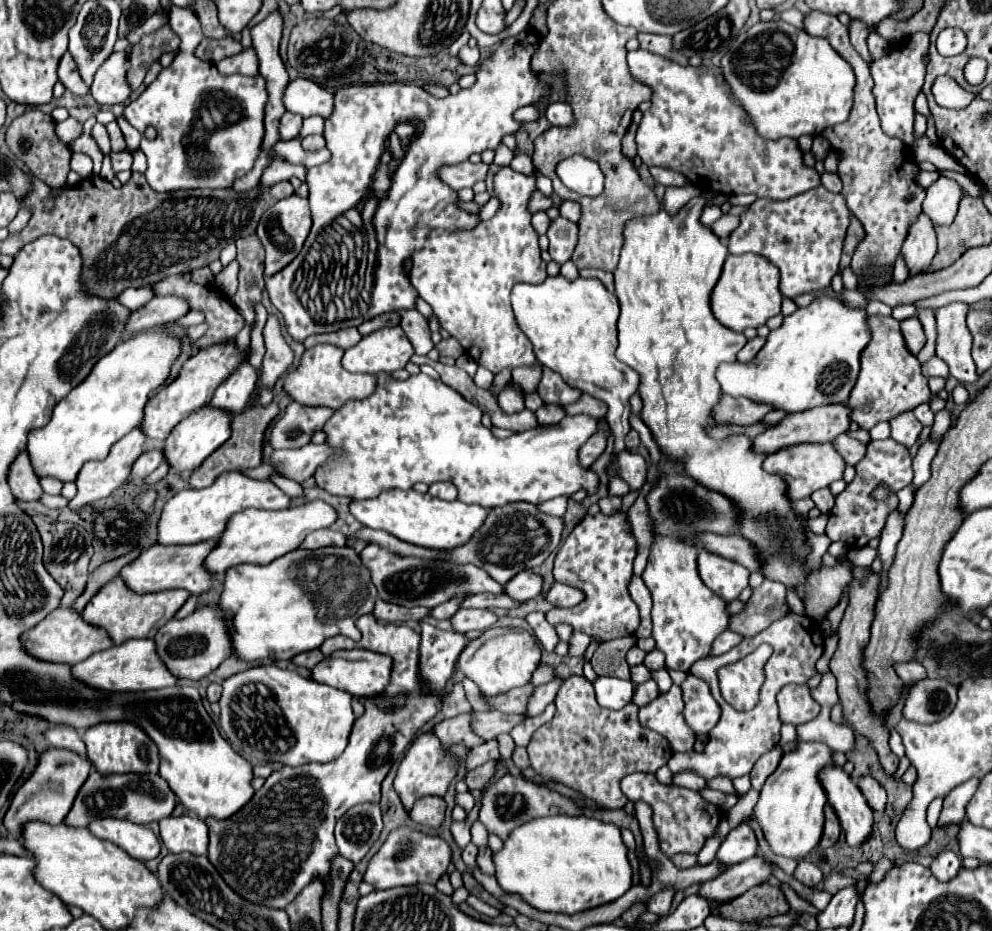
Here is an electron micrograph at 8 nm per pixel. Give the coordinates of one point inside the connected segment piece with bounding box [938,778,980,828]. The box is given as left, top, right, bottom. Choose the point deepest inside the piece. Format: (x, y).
(955, 803)

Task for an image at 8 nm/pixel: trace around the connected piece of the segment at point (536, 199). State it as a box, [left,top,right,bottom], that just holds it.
[530,190,554,212]

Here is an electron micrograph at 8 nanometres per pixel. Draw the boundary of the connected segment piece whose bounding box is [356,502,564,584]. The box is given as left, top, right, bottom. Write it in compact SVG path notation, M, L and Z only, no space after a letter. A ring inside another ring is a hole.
M516 502L516 504L506 504L488 510L488 518L484 526L474 534L474 538L466 544L460 546L452 552L436 552L436 550L426 550L420 546L412 546L408 542L398 540L396 536L372 528L362 528L356 538L366 540L366 542L376 542L396 554L410 554L410 556L420 556L420 558L450 558L452 562L468 562L484 568L492 578L500 584L506 584L512 576L516 576L522 570L534 570L538 568L550 552L554 552L560 544L560 534L564 530L562 518L552 518L542 514L534 504L528 502Z

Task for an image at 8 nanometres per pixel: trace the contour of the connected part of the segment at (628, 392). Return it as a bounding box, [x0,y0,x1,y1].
[512,276,638,456]

